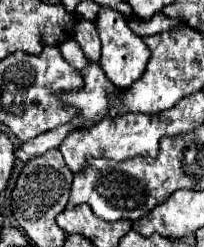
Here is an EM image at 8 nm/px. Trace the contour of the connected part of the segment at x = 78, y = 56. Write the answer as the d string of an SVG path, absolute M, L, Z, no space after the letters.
M70 39L70 41L64 41L64 45L60 45L58 47L60 49L60 53L62 53L62 57L68 61L68 63L72 63L74 65L74 69L84 69L84 65L88 63L88 59L84 57L84 51L74 43L74 39Z

